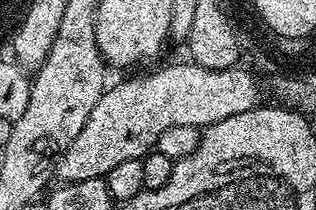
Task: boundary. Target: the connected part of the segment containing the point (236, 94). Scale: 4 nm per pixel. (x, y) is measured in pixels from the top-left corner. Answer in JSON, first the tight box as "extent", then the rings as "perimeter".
{"extent":[57,60,260,183],"perimeter":[[[183,60],[175,66],[162,66],[159,70],[154,70],[147,78],[130,78],[127,82],[116,83],[115,86],[113,83],[103,90],[100,100],[96,100],[96,108],[92,108],[92,116],[88,116],[84,128],[80,128],[80,136],[72,140],[72,144],[58,159],[57,177],[63,183],[105,178],[123,160],[145,158],[157,147],[160,132],[168,132],[168,128],[176,128],[176,124],[192,124],[205,128],[220,120],[228,120],[228,116],[233,114],[253,110],[260,102],[257,80],[259,79],[247,69],[209,70],[200,68],[195,62]]]}

